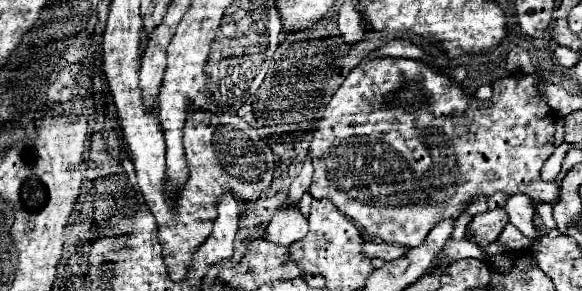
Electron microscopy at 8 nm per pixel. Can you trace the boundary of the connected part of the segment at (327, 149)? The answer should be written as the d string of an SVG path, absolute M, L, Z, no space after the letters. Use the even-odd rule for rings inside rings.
M406 58L362 60L336 90L322 120L316 122L312 132L312 198L328 198L344 216L358 222L368 236L378 236L384 242L408 248L420 246L436 222L458 218L466 206L482 194L526 194L536 202L556 204L560 186L540 178L542 164L554 152L556 132L556 116L546 102L544 90L540 88L542 80L546 78L538 72L500 78L492 84L492 97L482 101L466 96L458 82L426 68L422 62ZM410 78L420 80L422 92L428 100L420 108L384 106L384 96L398 92Z

